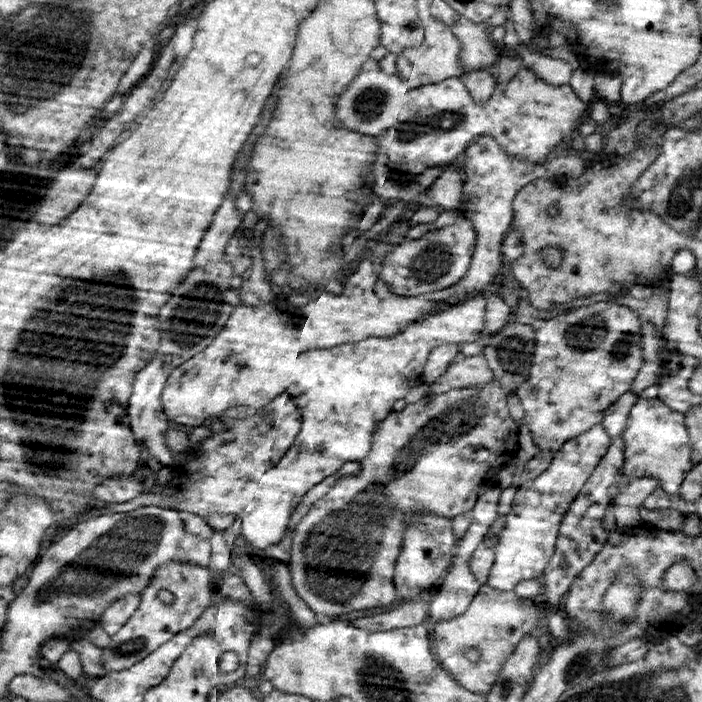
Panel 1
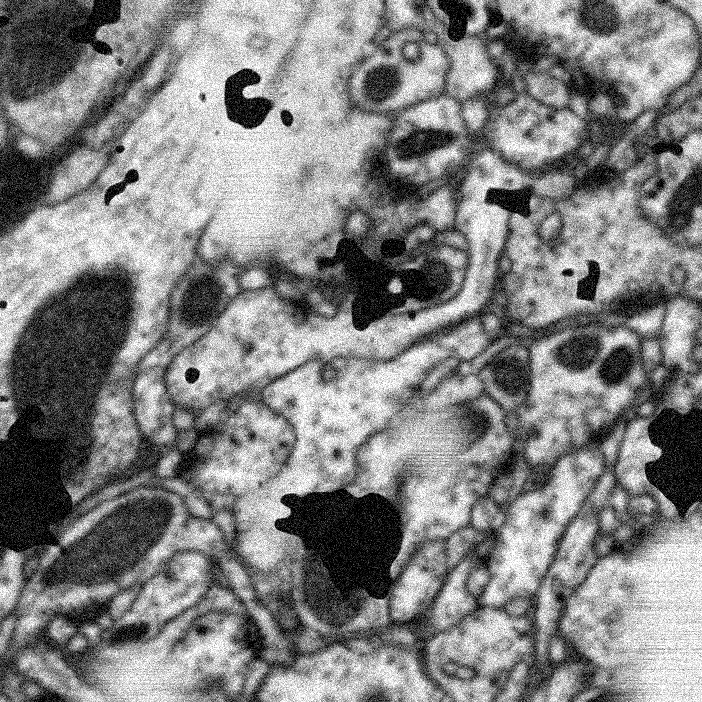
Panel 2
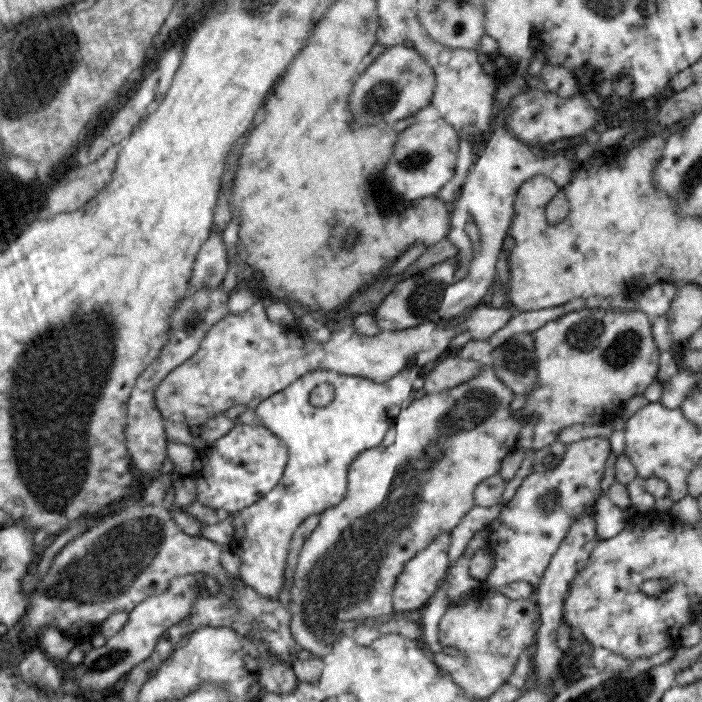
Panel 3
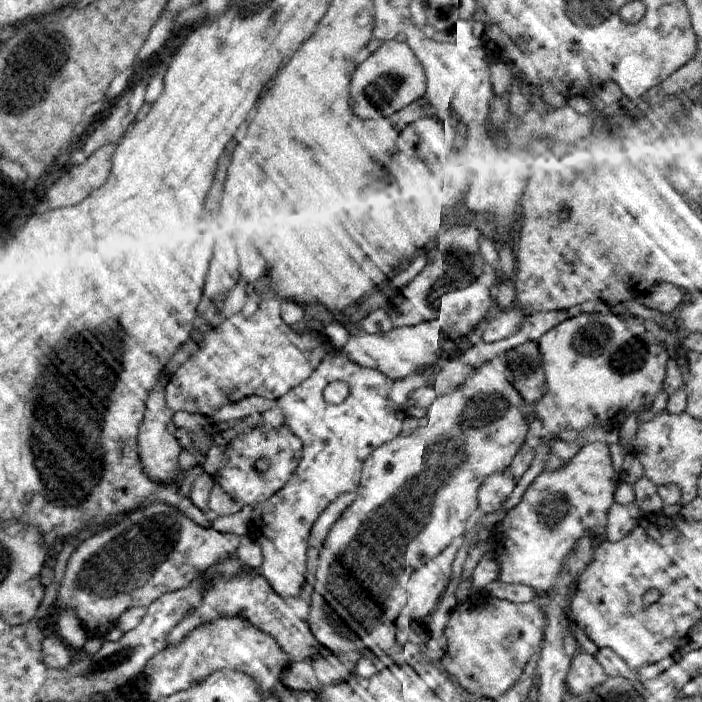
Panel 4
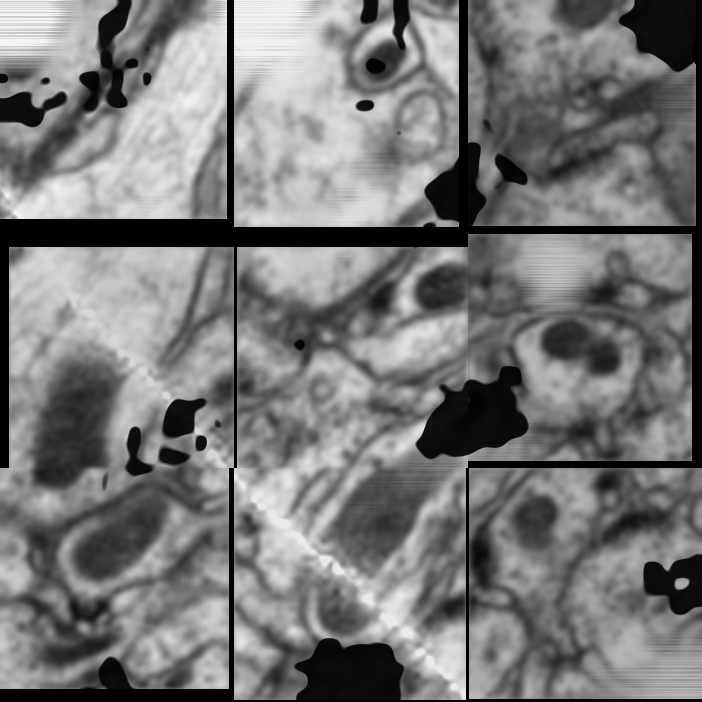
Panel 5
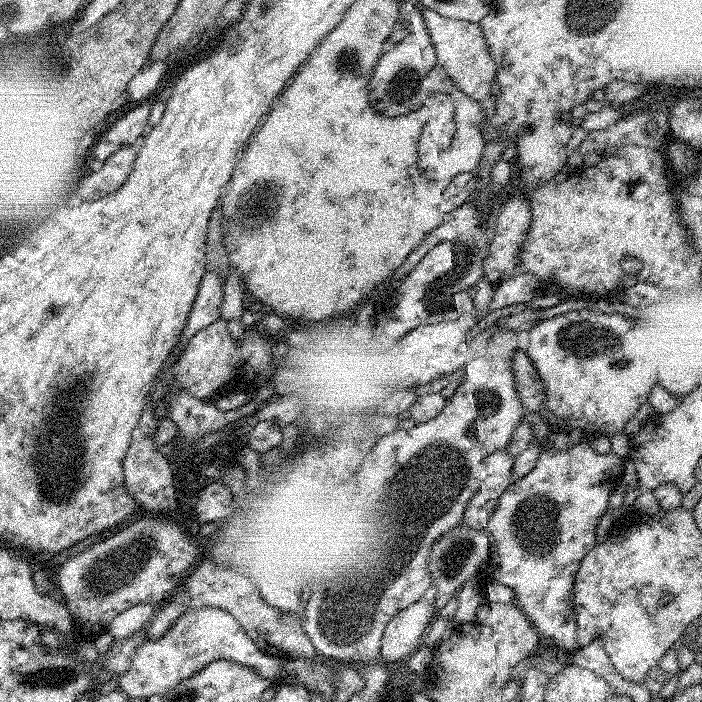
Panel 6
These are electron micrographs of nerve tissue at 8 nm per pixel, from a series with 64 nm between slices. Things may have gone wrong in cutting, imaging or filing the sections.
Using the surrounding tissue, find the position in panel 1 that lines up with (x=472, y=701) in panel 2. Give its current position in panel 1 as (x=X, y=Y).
(x=477, y=683)

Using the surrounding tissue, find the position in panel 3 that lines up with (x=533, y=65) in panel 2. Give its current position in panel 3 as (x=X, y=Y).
(x=539, y=48)

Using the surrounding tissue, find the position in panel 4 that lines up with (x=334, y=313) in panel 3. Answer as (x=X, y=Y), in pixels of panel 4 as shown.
(x=350, y=307)

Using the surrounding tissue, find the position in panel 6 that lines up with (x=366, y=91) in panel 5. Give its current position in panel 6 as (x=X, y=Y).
(x=383, y=117)

